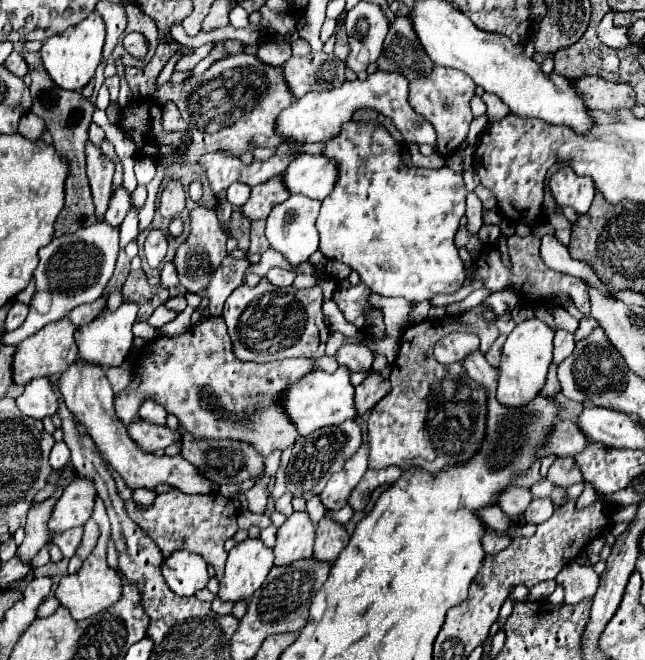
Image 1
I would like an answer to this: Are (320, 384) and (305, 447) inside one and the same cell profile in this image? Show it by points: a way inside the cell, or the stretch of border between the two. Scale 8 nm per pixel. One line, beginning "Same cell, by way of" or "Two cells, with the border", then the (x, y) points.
Two cells, with the border (300, 437), (308, 436), (321, 428), (338, 426), (347, 420), (358, 420)

